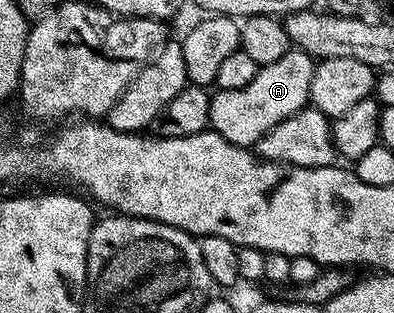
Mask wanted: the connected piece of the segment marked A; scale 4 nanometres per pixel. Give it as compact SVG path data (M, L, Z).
M292 48L276 64L259 69L256 80L239 90L218 90L210 100L209 129L234 146L257 147L258 141L276 124L291 118L310 100L310 84L314 75L315 59L303 50Z

